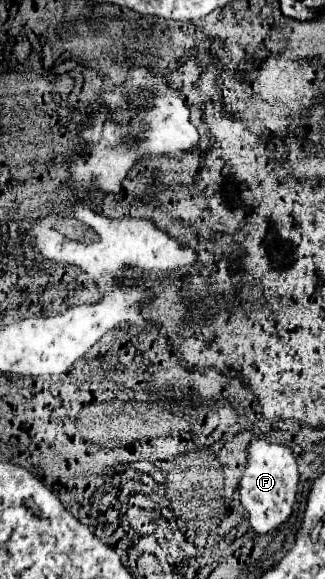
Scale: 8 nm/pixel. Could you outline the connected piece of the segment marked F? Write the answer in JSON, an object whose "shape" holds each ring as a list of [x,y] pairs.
{"shape":[[[252,440],[246,448],[246,468],[240,478],[240,502],[248,512],[250,526],[256,534],[266,534],[278,528],[292,514],[294,498],[298,492],[298,470],[292,450],[280,444],[270,444],[266,440]]]}

